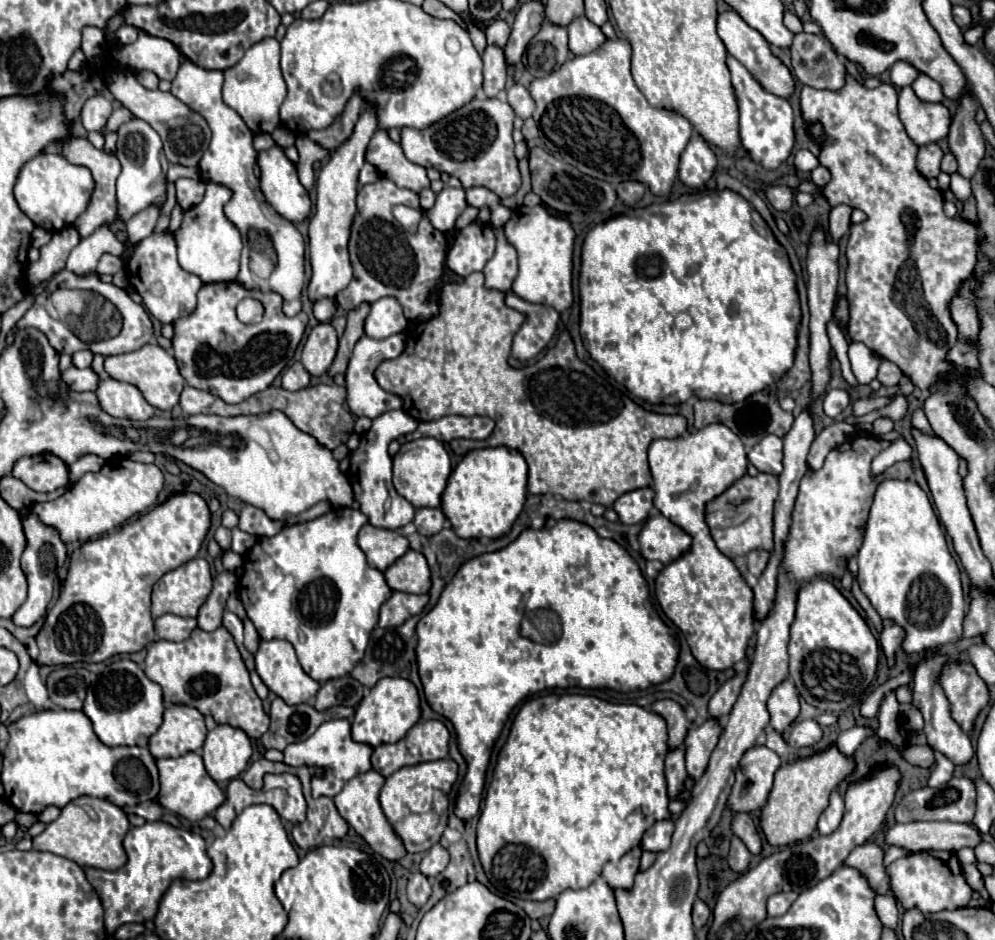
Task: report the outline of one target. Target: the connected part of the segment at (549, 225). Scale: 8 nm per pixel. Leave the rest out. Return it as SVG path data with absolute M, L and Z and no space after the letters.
M543 206L515 208L509 222L503 226L505 238L519 254L519 274L513 280L513 292L533 304L553 306L563 312L571 306L571 268L573 268L573 242L575 232L563 218L551 216Z

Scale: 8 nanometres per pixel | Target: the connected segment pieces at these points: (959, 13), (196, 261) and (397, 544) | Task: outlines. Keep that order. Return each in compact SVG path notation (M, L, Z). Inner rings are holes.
M953 6L953 20L957 22L957 26L959 26L961 30L971 28L971 22L973 22L971 12L969 12L967 8L963 8L963 6Z
M211 180L205 182L207 190L203 200L185 210L183 222L179 230L175 230L175 244L177 244L177 256L179 264L185 272L191 272L203 280L203 284L215 284L215 282L233 282L239 272L239 256L243 248L243 240L239 236L239 230L231 226L231 220L227 220L223 208L231 200L231 190L223 188L223 184L215 184Z
M365 524L359 532L359 546L367 554L371 568L385 572L397 558L401 558L409 550L409 540L397 530L385 530Z

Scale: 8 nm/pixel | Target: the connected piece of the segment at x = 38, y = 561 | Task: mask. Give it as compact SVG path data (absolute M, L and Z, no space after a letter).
M27 514L23 518L23 528L25 528L25 536L27 536L27 550L23 552L23 558L21 558L21 566L23 566L23 572L27 576L28 593L27 600L21 604L21 608L13 614L13 624L15 626L21 626L21 628L29 628L33 626L39 618L45 616L47 612L47 606L51 602L51 596L53 596L53 584L55 584L55 578L57 578L57 570L63 566L65 558L67 558L67 550L65 550L65 544L61 542L57 530L53 528L47 528L43 526L37 516L33 514Z

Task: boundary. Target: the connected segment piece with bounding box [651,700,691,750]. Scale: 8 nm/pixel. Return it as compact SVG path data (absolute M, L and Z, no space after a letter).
M659 700L651 706L651 710L659 716L665 718L667 722L667 730L669 730L669 750L675 750L683 744L687 730L691 726L691 722L685 718L683 708L675 702L675 700Z

